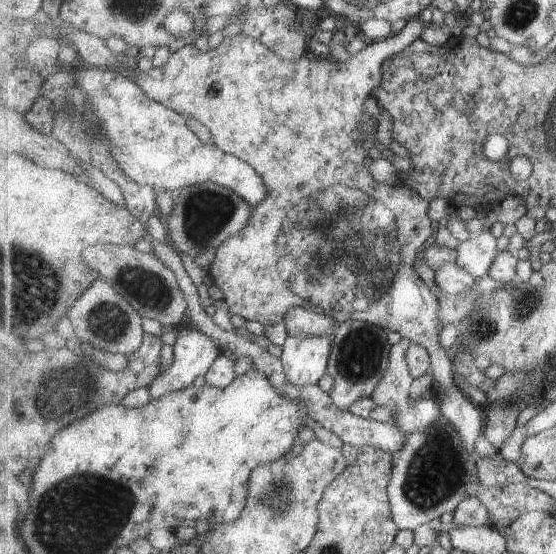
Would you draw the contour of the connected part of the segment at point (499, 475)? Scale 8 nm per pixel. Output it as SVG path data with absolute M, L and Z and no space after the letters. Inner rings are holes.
M500 452L478 458L478 475L484 487L504 487L526 482L527 475L518 462L510 462L500 456Z

